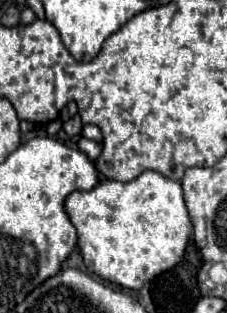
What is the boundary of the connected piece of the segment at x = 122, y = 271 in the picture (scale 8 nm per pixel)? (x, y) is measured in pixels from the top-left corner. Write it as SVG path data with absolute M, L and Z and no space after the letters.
M153 170L143 172L139 178L131 182L103 180L89 192L73 192L67 198L65 208L71 222L77 228L79 250L83 254L85 266L97 276L129 290L141 290L143 284L147 284L161 272L175 268L183 260L187 244L193 236L193 224L189 220L181 184Z

